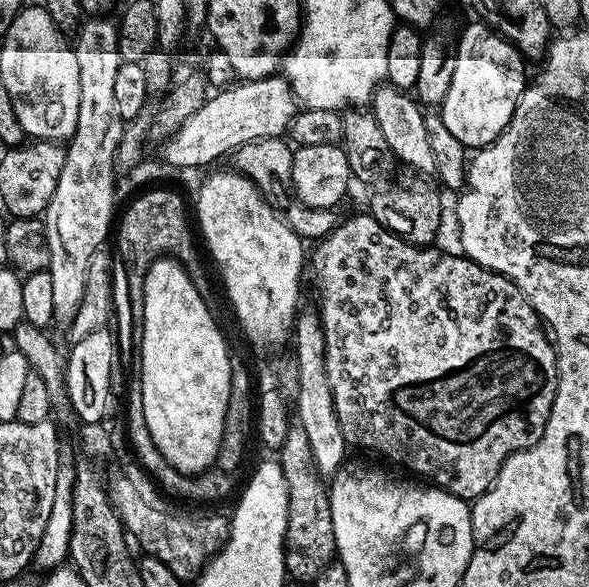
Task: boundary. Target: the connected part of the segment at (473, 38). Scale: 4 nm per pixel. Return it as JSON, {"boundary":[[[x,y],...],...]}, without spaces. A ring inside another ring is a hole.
{"boundary":[[[482,20],[474,21],[475,22],[469,23],[468,26],[464,28],[463,34],[461,30],[461,33],[458,35],[457,45],[455,47],[455,63],[453,64],[453,81],[449,83],[449,92],[445,92],[445,100],[441,107],[441,113],[445,120],[445,128],[449,128],[449,132],[453,132],[453,136],[457,136],[457,140],[461,140],[461,144],[464,148],[482,148],[493,144],[497,140],[497,136],[501,136],[501,132],[505,132],[505,128],[517,108],[519,98],[529,85],[529,74],[527,78],[527,70],[523,67],[523,65],[525,65],[525,59],[523,55],[519,53],[519,49],[509,40],[502,38],[496,30],[492,30],[486,22]]]}

